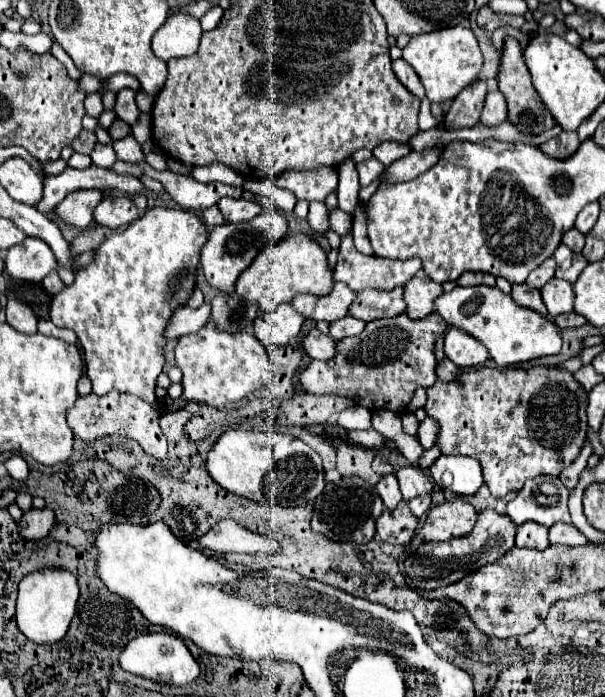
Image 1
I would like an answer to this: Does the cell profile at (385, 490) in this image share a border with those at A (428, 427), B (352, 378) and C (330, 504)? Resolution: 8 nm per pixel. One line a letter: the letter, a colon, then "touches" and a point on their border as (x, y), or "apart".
A: apart
B: apart
C: touches (380, 497)

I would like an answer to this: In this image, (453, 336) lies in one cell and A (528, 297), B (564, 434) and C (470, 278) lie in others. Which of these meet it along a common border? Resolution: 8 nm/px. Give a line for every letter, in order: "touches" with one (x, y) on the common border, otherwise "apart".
A: apart
B: touches (475, 367)
C: apart

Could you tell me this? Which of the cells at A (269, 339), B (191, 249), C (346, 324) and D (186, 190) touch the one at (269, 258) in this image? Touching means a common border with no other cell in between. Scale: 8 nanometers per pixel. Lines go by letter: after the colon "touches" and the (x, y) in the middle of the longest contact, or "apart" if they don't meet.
A: touches (276, 306)
B: apart
C: apart
D: apart

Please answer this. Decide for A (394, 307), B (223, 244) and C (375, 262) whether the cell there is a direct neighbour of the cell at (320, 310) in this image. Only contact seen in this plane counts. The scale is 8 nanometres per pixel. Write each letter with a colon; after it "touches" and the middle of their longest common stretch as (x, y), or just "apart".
A: touches (351, 302)
B: apart
C: touches (346, 285)

